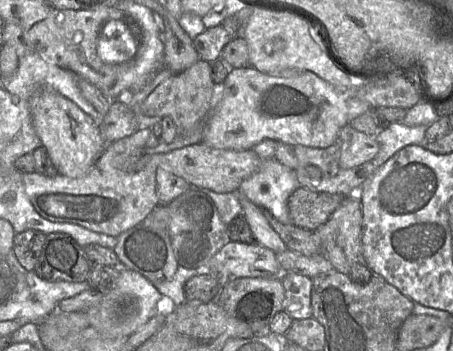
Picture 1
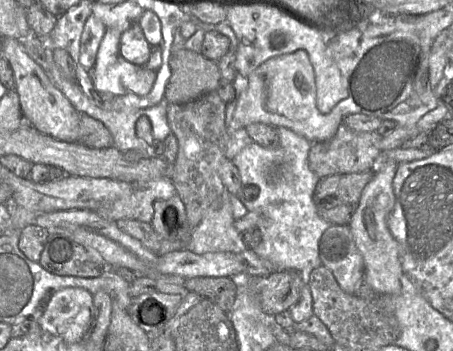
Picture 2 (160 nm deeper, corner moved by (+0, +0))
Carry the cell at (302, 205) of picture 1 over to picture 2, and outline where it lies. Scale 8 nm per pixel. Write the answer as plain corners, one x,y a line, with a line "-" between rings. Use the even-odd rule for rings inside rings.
369,170
321,179
314,192
319,216
331,225
349,225
361,194
373,176
374,172

